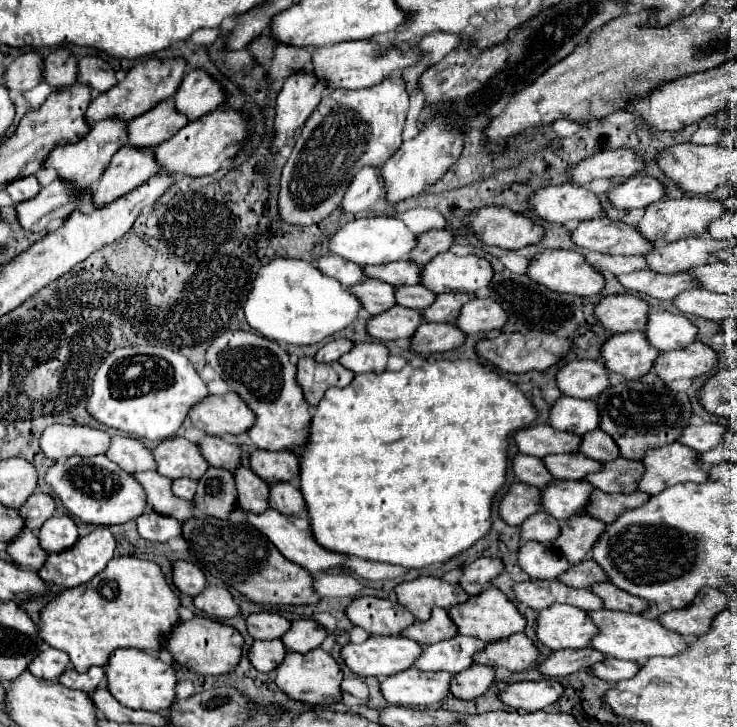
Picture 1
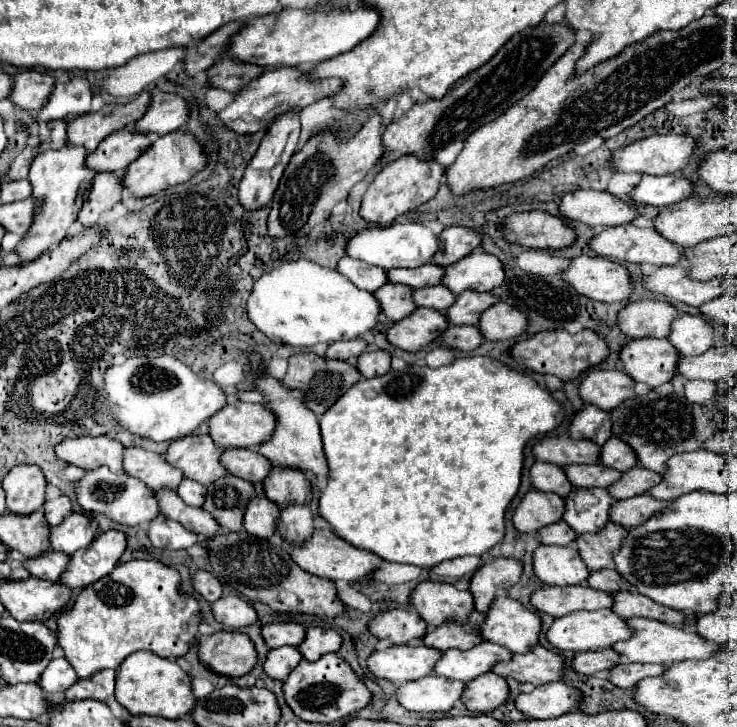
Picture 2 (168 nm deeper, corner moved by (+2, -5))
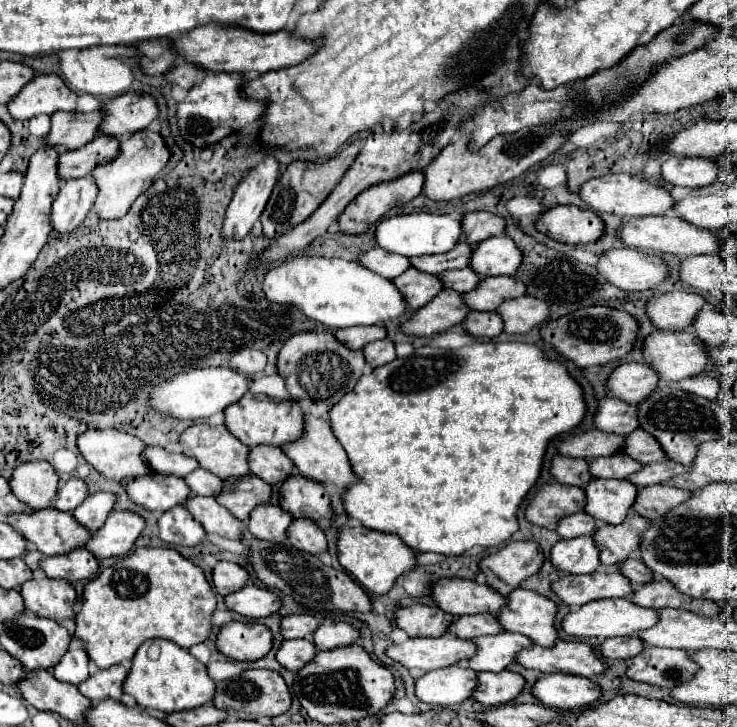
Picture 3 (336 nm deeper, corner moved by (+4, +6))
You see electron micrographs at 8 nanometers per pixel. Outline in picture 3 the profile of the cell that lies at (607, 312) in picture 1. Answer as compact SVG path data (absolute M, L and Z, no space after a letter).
M673 291L659 295L647 303L651 321L661 331L685 331L691 327L695 313L705 307L705 299L697 293Z

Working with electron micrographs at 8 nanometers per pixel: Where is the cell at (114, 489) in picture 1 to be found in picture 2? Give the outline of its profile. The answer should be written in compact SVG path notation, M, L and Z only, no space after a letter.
M109 468L85 470L85 476L75 482L75 498L85 514L103 514L123 526L147 524L159 514L159 506L151 488L133 476L109 472Z

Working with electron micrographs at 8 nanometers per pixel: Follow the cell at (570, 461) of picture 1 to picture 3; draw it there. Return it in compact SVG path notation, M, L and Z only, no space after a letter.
M615 453L611 457L601 457L593 459L589 463L589 469L593 477L603 477L603 479L627 479L631 473L637 473L643 465L635 459L631 459L625 453Z

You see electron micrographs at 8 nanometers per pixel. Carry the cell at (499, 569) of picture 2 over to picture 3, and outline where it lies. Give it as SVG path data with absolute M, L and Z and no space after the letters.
M513 541L481 561L487 583L499 593L509 595L521 581L535 575L543 565L543 551L535 541Z

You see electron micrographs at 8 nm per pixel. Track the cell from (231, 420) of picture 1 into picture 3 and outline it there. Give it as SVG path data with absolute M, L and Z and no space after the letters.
M247 393L241 401L229 405L225 409L225 425L227 429L247 447L255 445L285 445L303 437L303 409L297 401L273 401L265 395Z

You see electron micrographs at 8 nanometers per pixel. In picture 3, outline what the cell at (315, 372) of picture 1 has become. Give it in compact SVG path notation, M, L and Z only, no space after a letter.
M307 331L293 335L283 343L277 357L277 373L283 377L287 391L293 399L325 401L331 405L355 387L357 379L361 379L363 375L363 365L363 351L347 349L329 331Z

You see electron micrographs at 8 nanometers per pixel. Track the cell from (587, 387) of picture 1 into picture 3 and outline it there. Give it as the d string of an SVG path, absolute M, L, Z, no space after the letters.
M623 363L607 379L609 395L627 403L641 403L659 387L657 373L647 363Z

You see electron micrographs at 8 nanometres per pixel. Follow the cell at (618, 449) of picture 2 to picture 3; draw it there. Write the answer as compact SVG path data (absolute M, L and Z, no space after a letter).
M637 429L637 431L633 431L631 435L627 435L623 451L625 451L629 457L633 457L633 459L637 459L639 463L643 463L643 465L655 463L655 461L665 461L665 459L667 459L667 457L665 457L665 451L663 451L661 445L659 445L659 441L657 441L653 435L645 433L643 429Z

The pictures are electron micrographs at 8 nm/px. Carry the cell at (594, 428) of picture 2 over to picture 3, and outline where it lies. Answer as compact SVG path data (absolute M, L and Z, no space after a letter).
M605 397L597 405L595 427L605 433L629 435L637 429L637 405L629 405L617 397Z

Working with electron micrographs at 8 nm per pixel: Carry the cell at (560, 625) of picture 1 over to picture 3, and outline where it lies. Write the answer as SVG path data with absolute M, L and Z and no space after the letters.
M599 599L593 603L587 603L575 611L571 611L561 627L575 637L597 637L597 639L609 639L609 637L621 637L621 635L635 635L639 631L645 631L653 627L659 621L657 609L645 609L639 605L633 605L629 599Z

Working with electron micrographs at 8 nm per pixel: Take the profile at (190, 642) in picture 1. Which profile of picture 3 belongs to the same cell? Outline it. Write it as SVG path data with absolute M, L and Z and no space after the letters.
M231 621L217 635L217 649L235 661L263 659L273 647L271 629L261 623Z

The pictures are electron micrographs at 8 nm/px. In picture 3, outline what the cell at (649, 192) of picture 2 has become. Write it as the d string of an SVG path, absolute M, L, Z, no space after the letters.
M673 155L663 163L663 179L681 187L705 187L717 179L721 165L715 159L703 157L677 157Z

